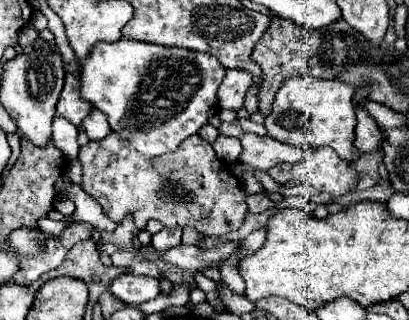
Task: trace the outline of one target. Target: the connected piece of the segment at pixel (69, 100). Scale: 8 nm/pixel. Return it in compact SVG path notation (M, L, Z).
M66 74L64 90L60 94L58 106L56 106L58 116L70 120L74 126L80 126L80 122L92 112L92 104L84 102L78 94L78 78L72 74Z

